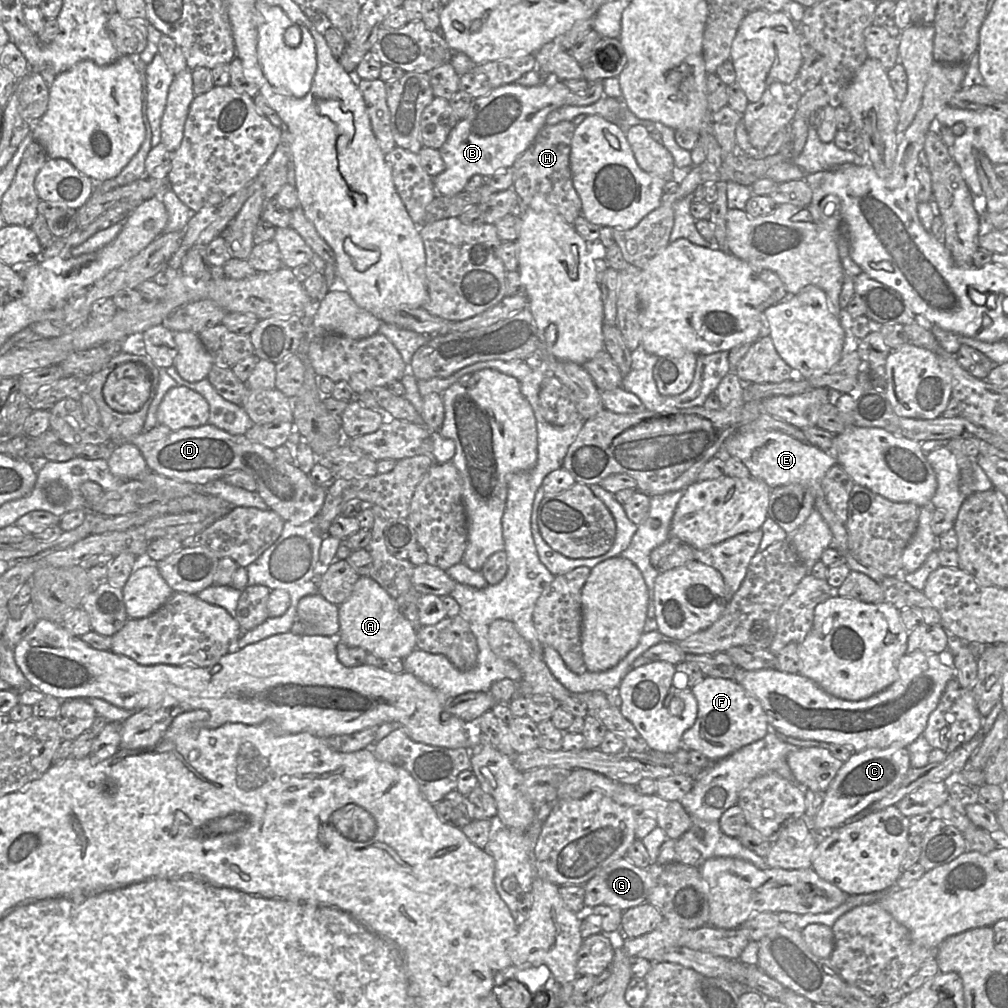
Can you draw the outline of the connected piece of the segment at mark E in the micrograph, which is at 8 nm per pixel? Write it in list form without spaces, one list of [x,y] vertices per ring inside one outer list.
[[[776,431],[734,433],[724,442],[723,448],[725,457],[729,455],[739,459],[748,468],[752,477],[760,479],[770,489],[789,484],[804,484],[812,488],[815,509],[821,514],[833,534],[831,547],[834,547],[841,554],[849,553],[846,526],[830,508],[822,488],[824,476],[836,464],[833,455],[829,455],[807,442]]]

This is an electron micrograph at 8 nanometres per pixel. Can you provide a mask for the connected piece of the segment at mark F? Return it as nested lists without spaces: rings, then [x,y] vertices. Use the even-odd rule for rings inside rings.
[[[706,676],[692,688],[692,692],[698,702],[698,716],[694,725],[682,736],[682,745],[687,750],[697,750],[711,761],[719,761],[761,740],[768,733],[769,722],[761,703],[734,680]]]

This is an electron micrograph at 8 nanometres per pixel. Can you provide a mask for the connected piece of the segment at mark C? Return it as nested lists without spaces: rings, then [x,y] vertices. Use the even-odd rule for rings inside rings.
[[[892,746],[854,752],[824,792],[824,801],[816,816],[809,821],[810,827],[817,834],[824,834],[842,826],[848,819],[887,796],[903,781],[910,768],[907,747]]]

